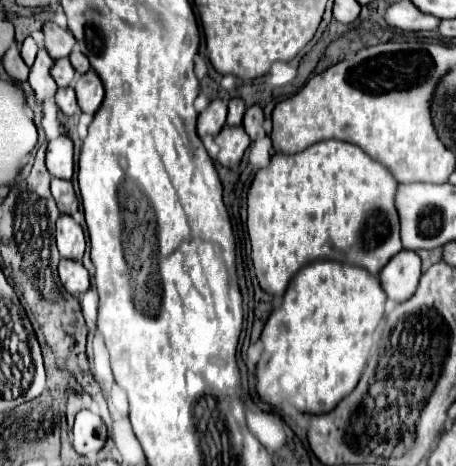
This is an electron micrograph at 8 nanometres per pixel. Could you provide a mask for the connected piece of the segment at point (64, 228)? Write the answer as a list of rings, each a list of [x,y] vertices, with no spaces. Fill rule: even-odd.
[[[61,214],[57,220],[57,232],[55,232],[55,242],[59,248],[59,254],[63,258],[71,260],[81,260],[85,254],[85,236],[83,228],[67,214]]]

